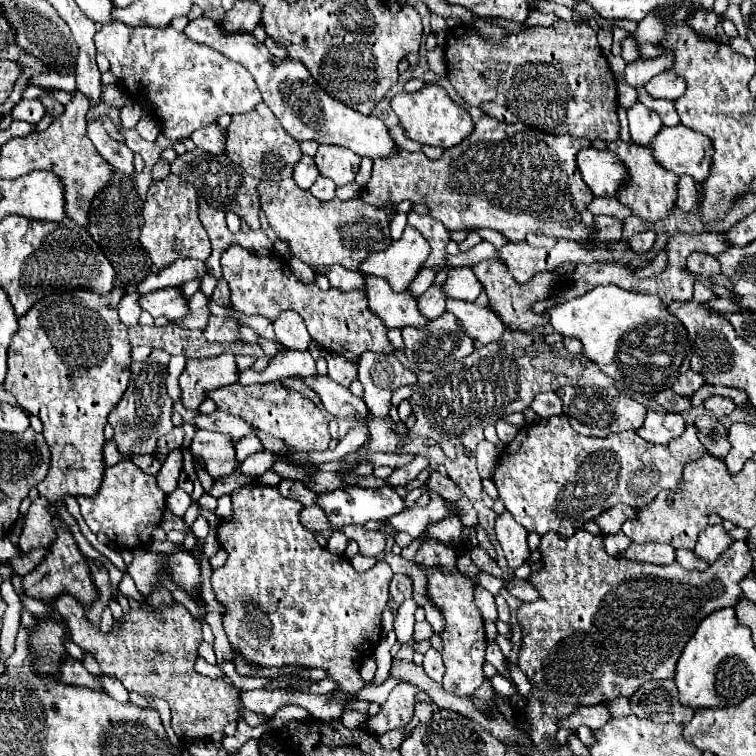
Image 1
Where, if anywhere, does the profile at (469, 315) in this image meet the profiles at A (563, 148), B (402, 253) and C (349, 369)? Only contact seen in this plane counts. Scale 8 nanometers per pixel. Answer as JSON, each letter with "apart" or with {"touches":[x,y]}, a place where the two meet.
{"A":"apart","B":"apart","C":"apart"}

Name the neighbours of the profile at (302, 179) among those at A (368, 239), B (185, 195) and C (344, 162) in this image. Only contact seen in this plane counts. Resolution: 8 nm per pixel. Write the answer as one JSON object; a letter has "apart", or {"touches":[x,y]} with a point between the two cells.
{"A":{"touches":[298,185]},"B":"apart","C":{"touches":[315,166]}}

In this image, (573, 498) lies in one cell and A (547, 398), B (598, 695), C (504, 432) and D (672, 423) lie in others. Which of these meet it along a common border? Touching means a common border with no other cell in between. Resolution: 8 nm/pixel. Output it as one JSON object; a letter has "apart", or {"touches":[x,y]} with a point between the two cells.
{"A":{"touches":[555,415]},"B":{"touches":[561,536]},"C":{"touches":[513,438]},"D":{"touches":[660,443]}}

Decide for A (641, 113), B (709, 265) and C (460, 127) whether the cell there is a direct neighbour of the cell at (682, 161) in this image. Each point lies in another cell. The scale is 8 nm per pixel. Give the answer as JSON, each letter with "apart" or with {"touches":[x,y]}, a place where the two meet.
{"A":{"touches":[655,134]},"B":"apart","C":"apart"}

